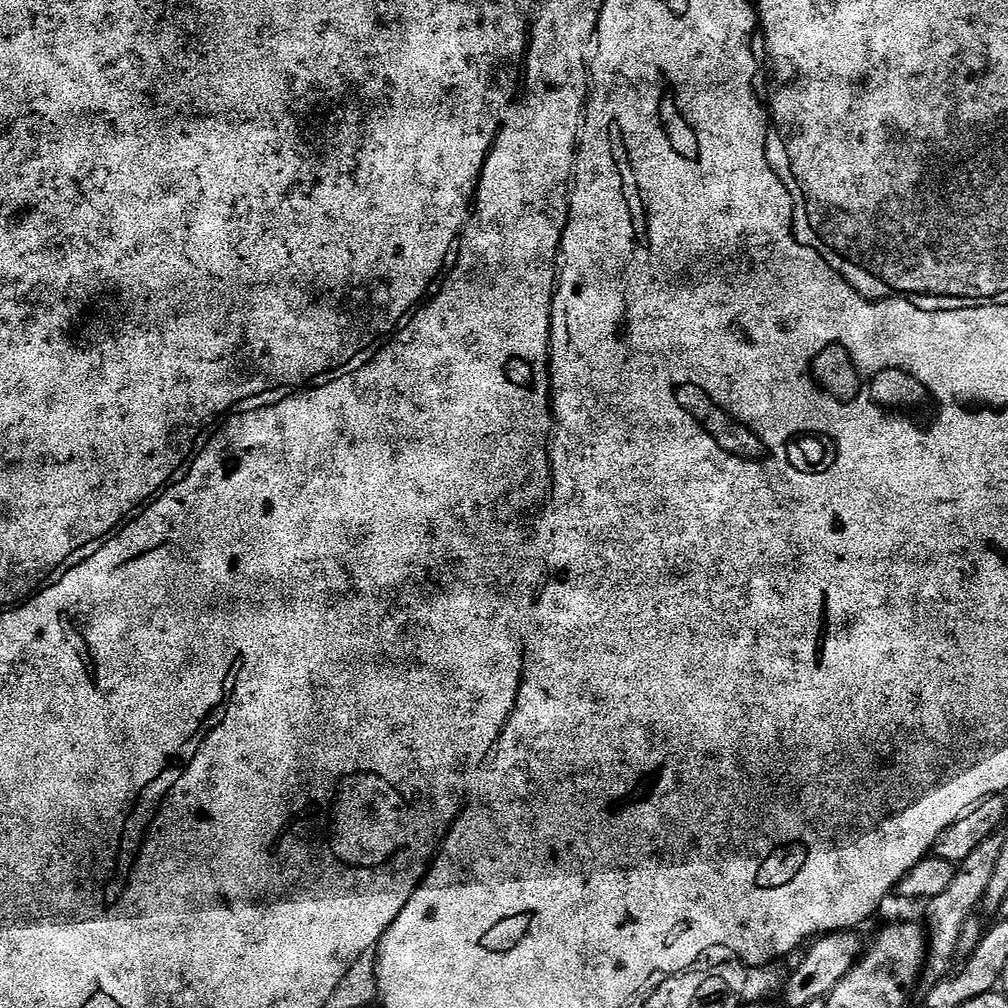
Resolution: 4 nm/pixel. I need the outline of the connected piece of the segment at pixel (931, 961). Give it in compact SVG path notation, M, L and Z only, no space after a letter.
M997 834L980 842L963 862L956 865L954 882L950 882L949 888L943 894L938 894L938 898L927 901L928 958L924 961L922 977L925 985L936 984L953 971L958 950L958 934L962 934L962 926L966 926L966 918L970 918L977 911L976 904L978 908L984 899L986 890L990 886L990 878L994 878L994 870L998 866L998 857L1002 854L1004 839L1003 835Z

